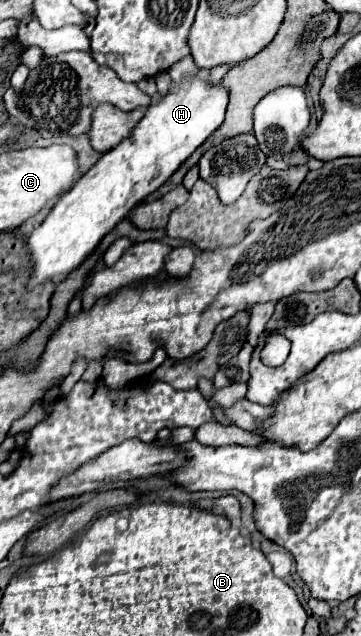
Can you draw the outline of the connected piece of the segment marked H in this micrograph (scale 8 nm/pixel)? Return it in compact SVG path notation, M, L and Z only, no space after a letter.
M208 71L184 75L172 89L174 91L148 105L130 137L106 151L98 163L60 197L44 223L32 231L28 247L34 259L34 275L28 283L28 291L42 285L46 279L70 275L108 231L112 231L144 197L166 183L170 175L222 125L228 89L220 83L210 83Z

